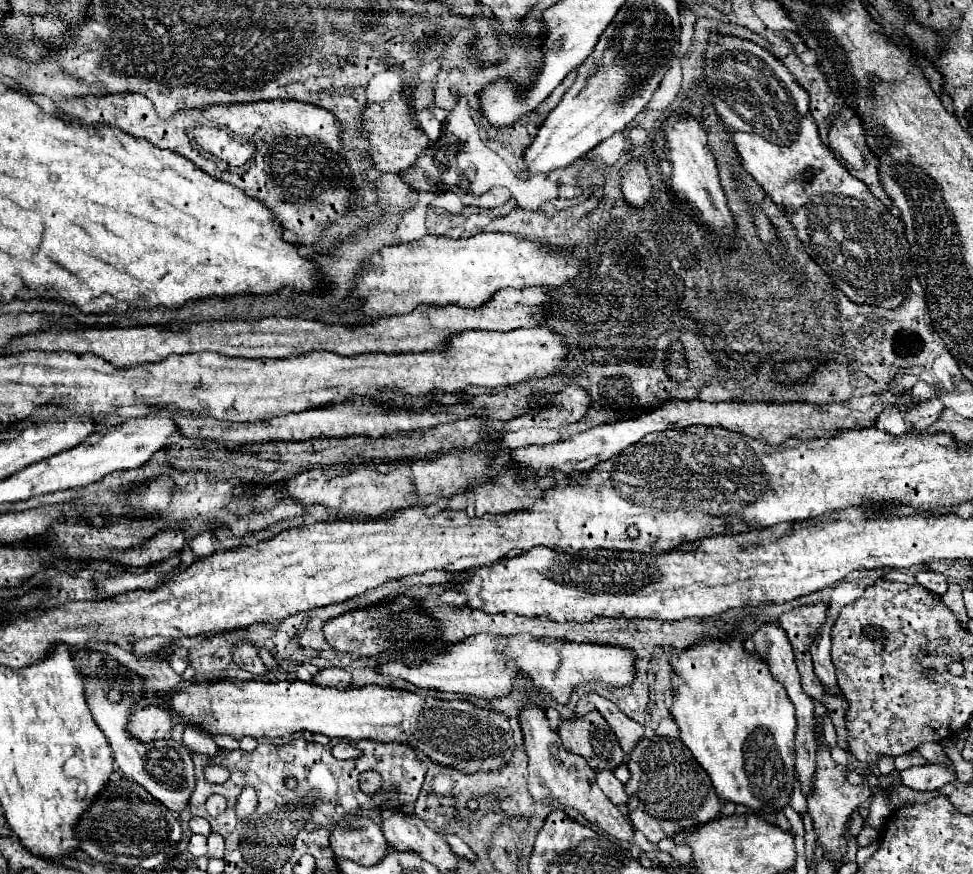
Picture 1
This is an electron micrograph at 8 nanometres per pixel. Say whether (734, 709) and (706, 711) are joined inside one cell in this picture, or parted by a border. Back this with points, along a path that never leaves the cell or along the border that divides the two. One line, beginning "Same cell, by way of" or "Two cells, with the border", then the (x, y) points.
Same cell, by way of (720, 710)

